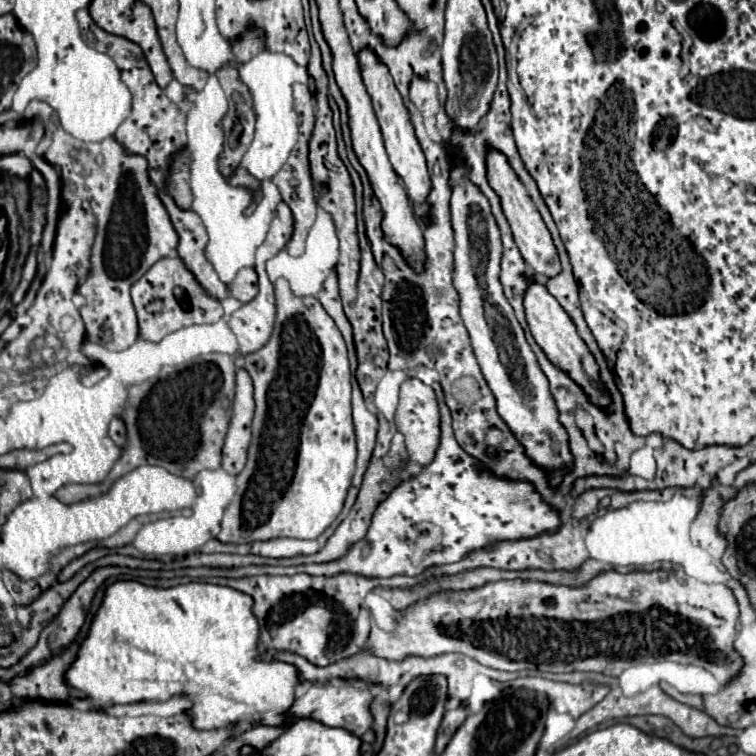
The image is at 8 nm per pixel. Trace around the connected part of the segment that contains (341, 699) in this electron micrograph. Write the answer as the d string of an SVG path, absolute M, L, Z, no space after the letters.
M348 681L344 687L334 687L332 683L324 685L324 687L316 687L312 683L304 683L300 687L302 691L296 695L290 711L286 713L288 721L296 721L296 719L314 719L318 723L324 723L326 727L340 727L346 729L354 735L364 735L370 725L372 725L372 715L368 711L368 699L370 699L370 685L366 685L366 689L356 689L352 687L352 681Z

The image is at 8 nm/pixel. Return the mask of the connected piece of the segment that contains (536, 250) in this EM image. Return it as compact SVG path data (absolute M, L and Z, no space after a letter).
M490 151L488 153L488 179L490 179L490 185L492 189L498 193L498 197L502 199L502 209L504 209L504 215L512 227L512 235L514 235L514 241L528 265L528 269L538 275L538 277L544 277L544 279L550 279L550 277L556 277L562 267L560 267L560 257L558 257L558 251L552 243L552 237L550 237L550 231L546 229L542 217L538 215L532 199L528 197L526 189L522 187L522 183L518 181L518 177L514 175L512 167L508 165L508 159L498 153L498 151Z

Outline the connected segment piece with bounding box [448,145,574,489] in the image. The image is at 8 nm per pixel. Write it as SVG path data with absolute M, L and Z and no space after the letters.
M450 145L448 155L452 157L450 209L456 237L454 287L460 295L460 315L472 339L472 349L484 379L496 397L498 415L506 421L518 443L524 447L530 463L546 473L548 485L552 489L558 489L564 477L574 469L568 433L558 419L558 409L550 393L548 379L542 373L534 351L524 339L524 331L514 317L514 309L502 295L502 285L498 281L502 241L490 203L486 195L470 181L460 147Z

